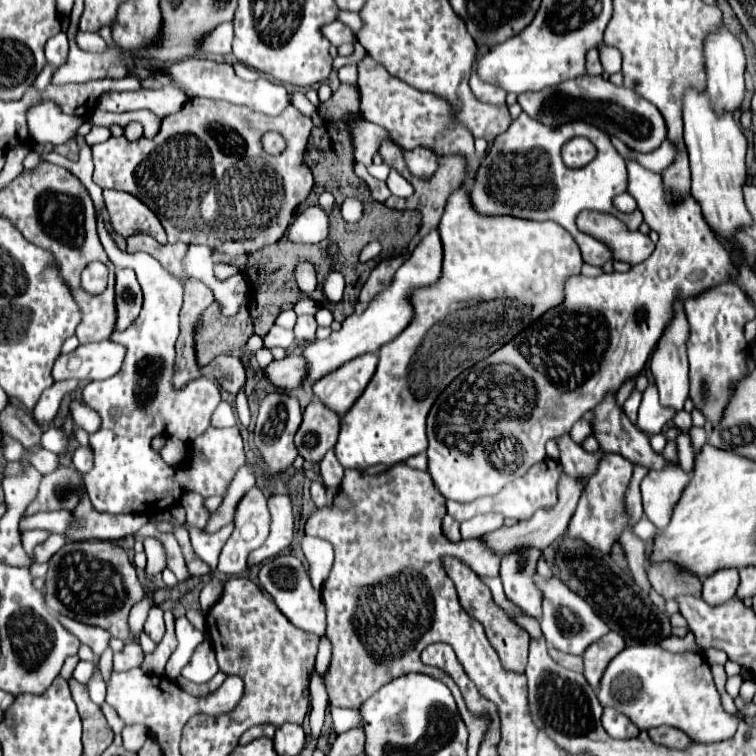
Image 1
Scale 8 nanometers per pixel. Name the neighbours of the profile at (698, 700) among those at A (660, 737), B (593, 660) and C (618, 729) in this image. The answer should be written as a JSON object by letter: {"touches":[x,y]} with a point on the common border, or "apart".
{"A":{"touches":[673,727]},"B":{"touches":[607,666]},"C":{"touches":[624,714]}}

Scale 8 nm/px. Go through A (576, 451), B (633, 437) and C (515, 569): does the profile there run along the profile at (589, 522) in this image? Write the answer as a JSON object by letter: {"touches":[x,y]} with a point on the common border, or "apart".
{"A":{"touches":[596,469]},"B":{"touches":[621,455]},"C":"apart"}

